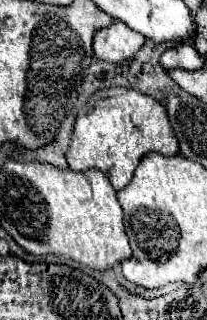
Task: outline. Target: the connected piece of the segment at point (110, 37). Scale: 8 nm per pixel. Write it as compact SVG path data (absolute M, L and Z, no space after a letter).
M115 21L109 27L103 27L93 37L93 51L95 59L105 63L121 63L131 59L145 43L137 31L129 29L125 23Z

